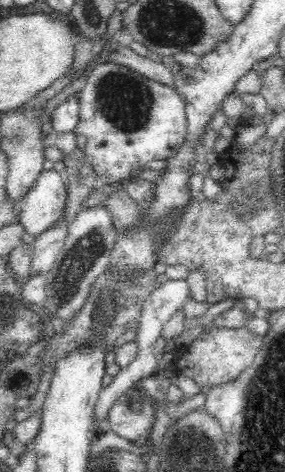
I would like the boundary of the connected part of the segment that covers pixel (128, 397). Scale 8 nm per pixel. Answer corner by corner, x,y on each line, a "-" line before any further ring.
141,387
126,391
110,408
111,430
130,442
145,442
155,421
156,405

